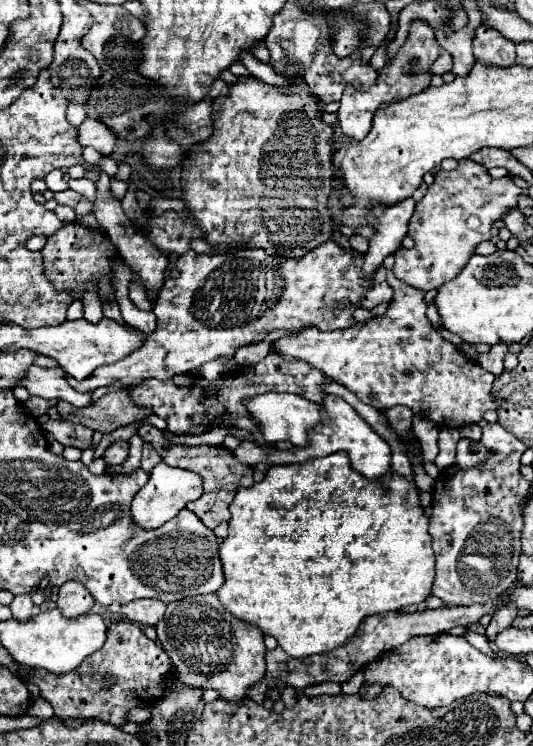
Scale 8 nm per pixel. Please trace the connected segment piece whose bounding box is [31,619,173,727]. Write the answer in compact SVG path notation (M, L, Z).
M113 621L107 629L107 643L89 659L77 667L77 671L69 671L69 675L53 675L49 671L33 669L31 681L41 689L43 699L47 699L53 705L53 711L57 717L83 717L83 719L101 719L105 723L111 723L115 727L121 727L125 723L125 715L135 705L151 705L165 693L165 679L169 673L173 673L173 665L163 649L159 649L135 623L131 621Z

